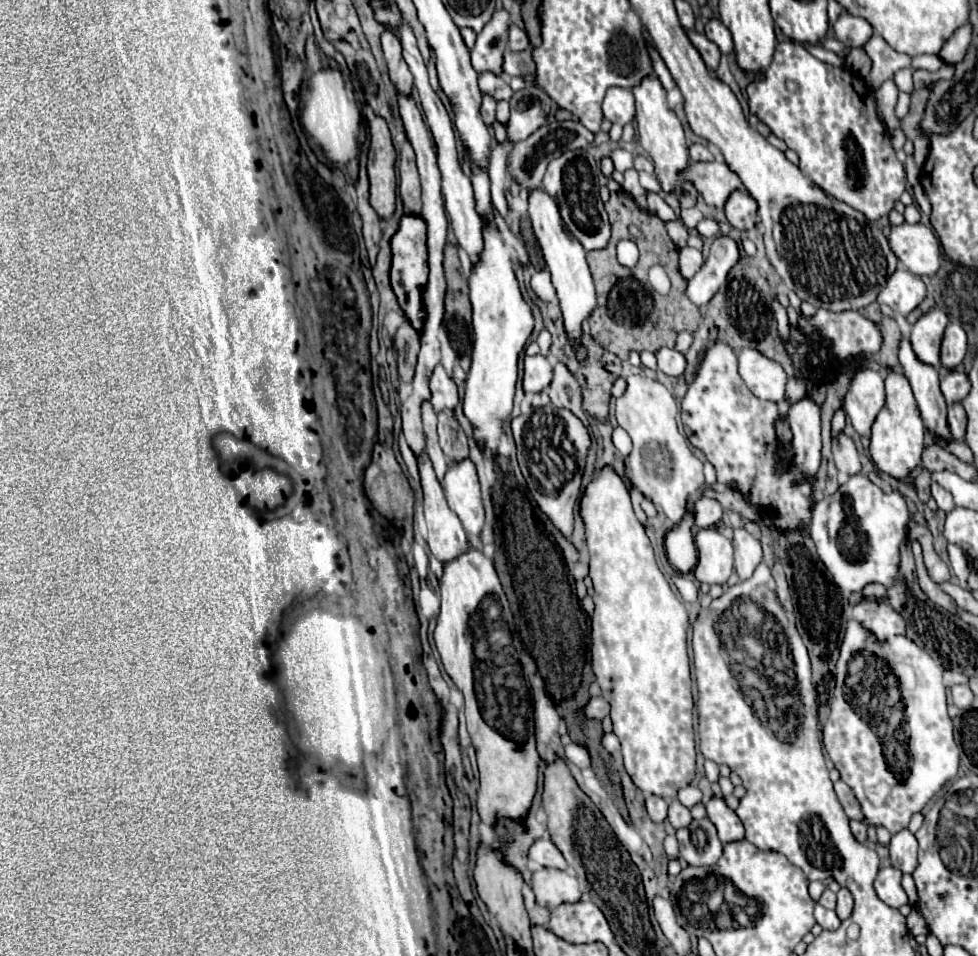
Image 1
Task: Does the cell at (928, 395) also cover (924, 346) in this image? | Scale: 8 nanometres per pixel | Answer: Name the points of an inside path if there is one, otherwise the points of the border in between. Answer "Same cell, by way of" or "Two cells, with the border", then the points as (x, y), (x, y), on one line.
Two cells, with the border (910, 338), (910, 345), (913, 347), (914, 353), (919, 357), (919, 360), (926, 362), (926, 365), (935, 366), (935, 368), (941, 370)

